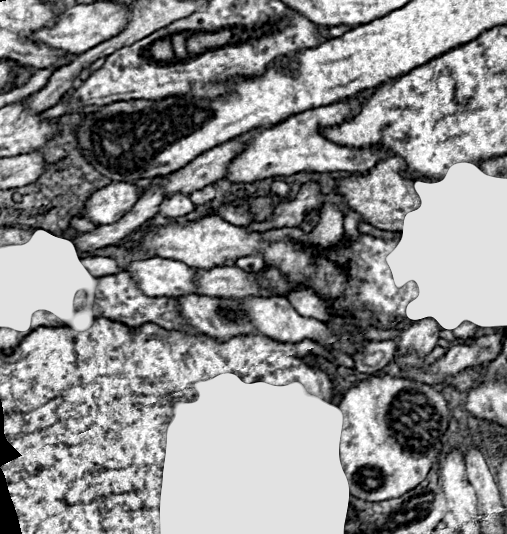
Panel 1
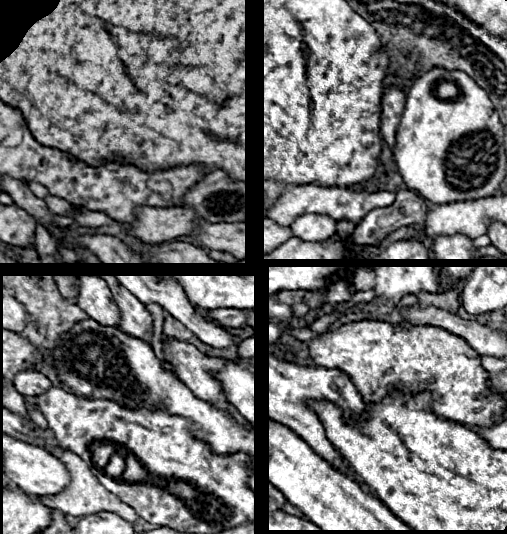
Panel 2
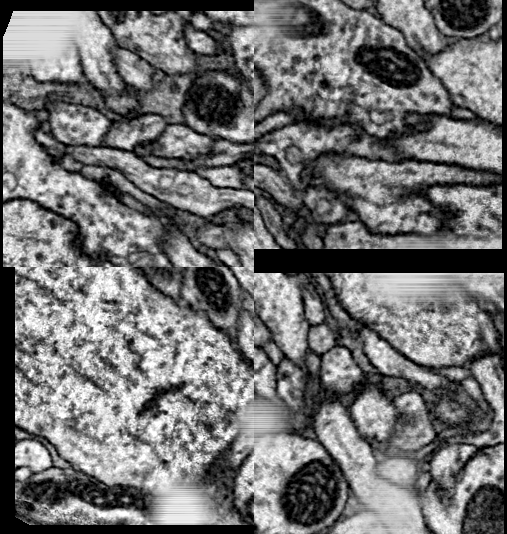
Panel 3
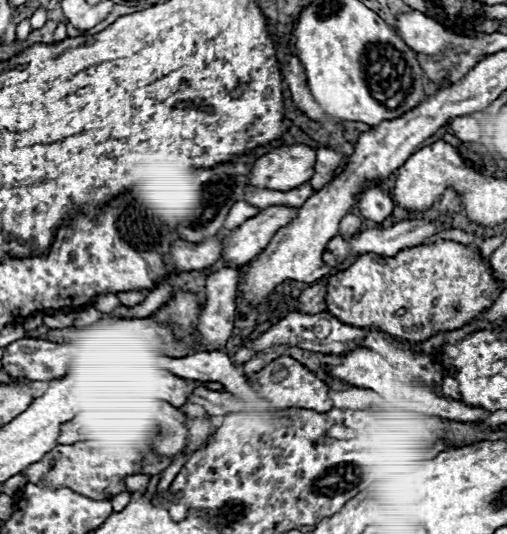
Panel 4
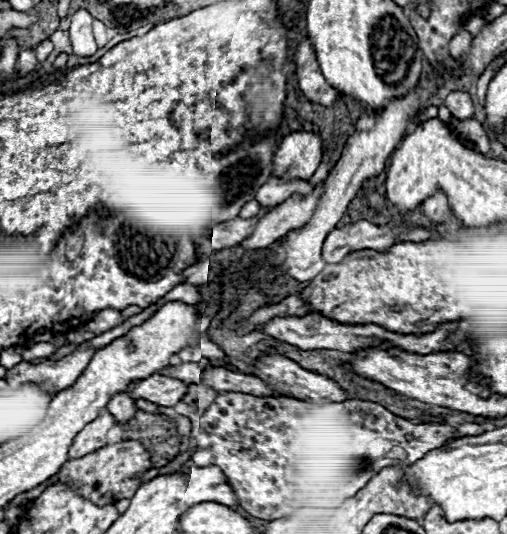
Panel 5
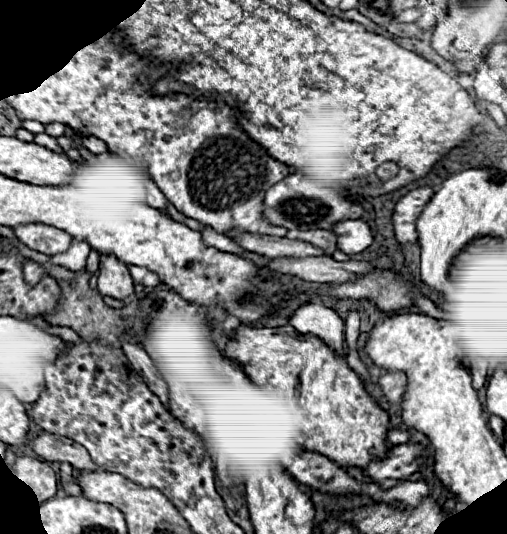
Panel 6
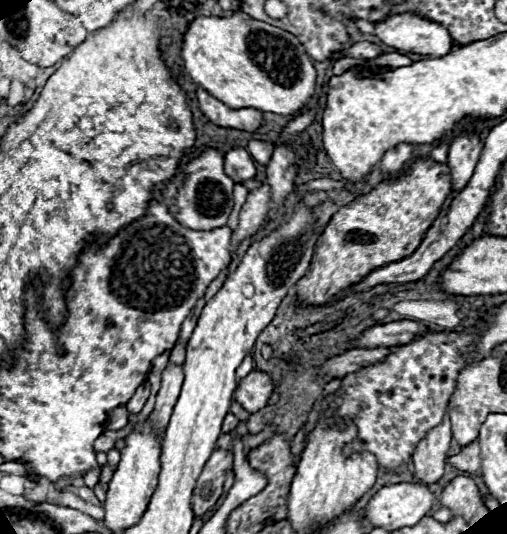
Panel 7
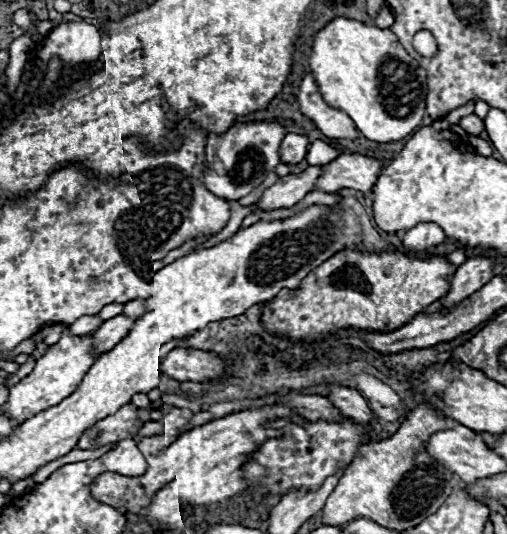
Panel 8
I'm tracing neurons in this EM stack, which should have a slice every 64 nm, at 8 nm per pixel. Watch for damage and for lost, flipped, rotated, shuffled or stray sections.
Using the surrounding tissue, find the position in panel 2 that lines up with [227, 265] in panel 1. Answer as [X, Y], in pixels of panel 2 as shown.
[206, 250]

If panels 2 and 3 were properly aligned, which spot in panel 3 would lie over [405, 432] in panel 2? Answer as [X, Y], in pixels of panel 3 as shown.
[464, 244]

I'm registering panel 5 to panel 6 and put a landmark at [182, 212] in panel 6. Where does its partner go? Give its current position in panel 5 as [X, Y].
[148, 300]

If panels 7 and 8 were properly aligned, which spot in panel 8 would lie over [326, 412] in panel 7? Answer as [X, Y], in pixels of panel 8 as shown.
[227, 424]

